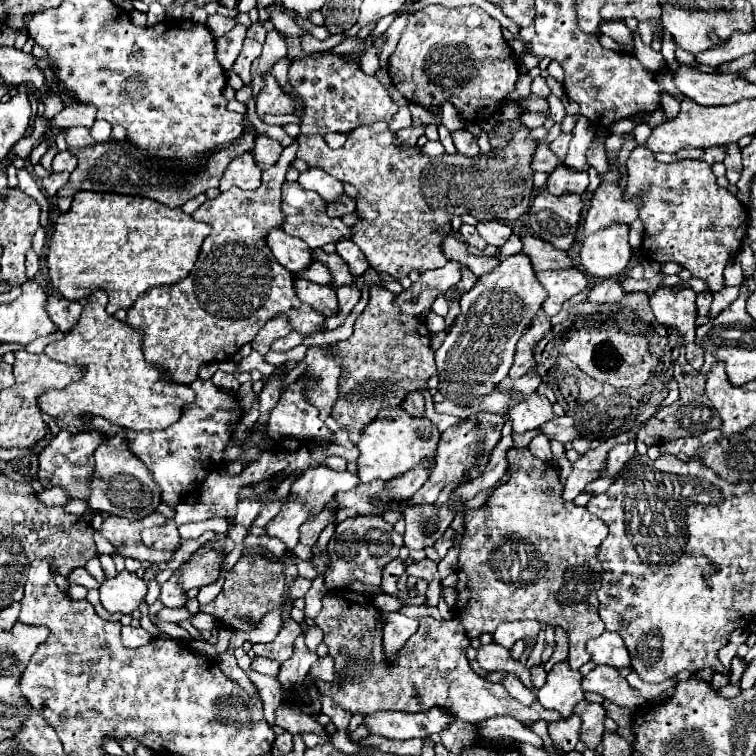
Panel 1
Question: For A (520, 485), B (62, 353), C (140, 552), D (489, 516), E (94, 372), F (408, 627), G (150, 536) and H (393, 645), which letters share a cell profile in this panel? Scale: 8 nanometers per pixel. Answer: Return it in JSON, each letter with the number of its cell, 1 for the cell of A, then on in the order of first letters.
{"A":1,"B":2,"C":3,"D":1,"E":2,"F":4,"G":5,"H":4}

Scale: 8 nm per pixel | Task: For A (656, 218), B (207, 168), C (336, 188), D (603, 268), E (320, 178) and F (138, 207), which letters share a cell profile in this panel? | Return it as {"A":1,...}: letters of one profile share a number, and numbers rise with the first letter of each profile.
{"A":1,"B":2,"C":3,"D":4,"E":3,"F":5}

